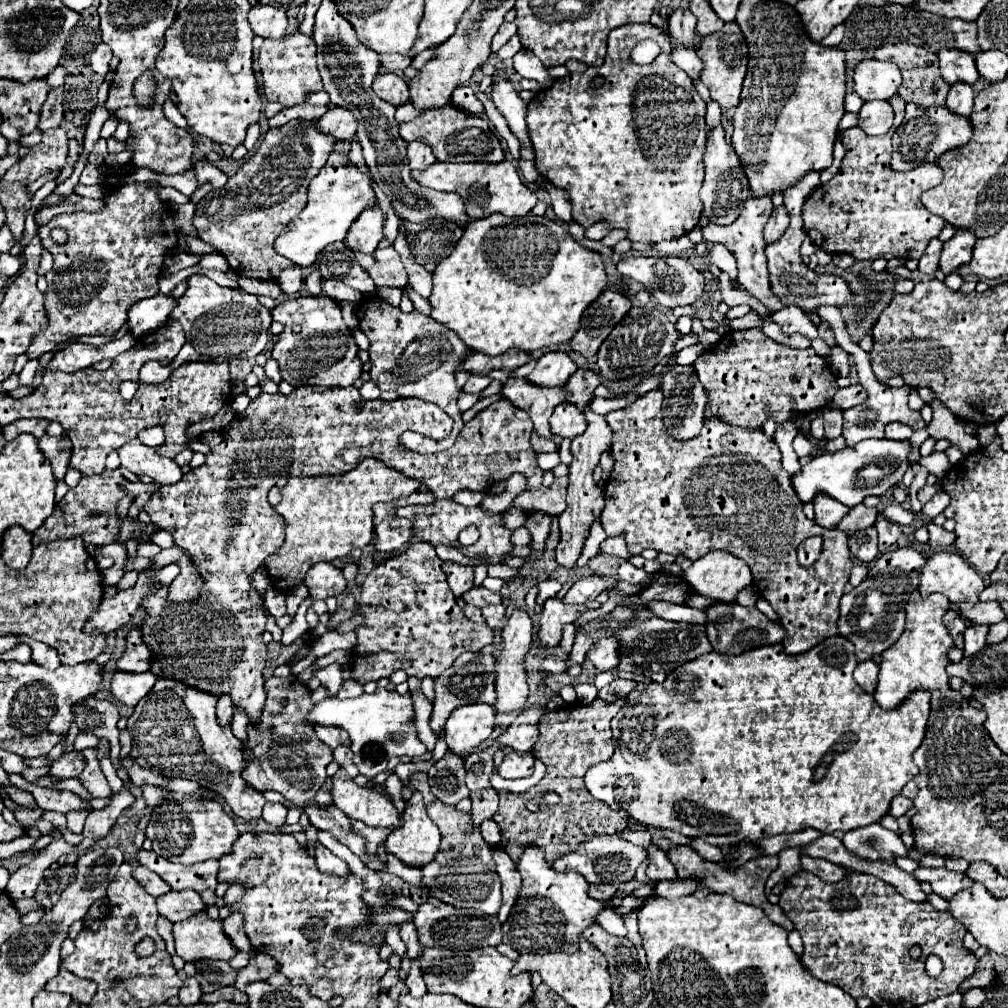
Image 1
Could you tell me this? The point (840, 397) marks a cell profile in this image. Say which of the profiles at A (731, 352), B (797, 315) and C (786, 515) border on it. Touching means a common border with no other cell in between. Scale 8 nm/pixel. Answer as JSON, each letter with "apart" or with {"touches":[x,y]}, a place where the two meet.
{"A":{"touches":[833,395]},"B":"apart","C":"apart"}

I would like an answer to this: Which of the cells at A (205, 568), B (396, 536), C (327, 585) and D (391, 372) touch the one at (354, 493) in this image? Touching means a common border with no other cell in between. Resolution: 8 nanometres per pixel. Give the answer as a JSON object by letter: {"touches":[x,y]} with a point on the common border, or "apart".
{"A":{"touches":[385,465]},"B":{"touches":[385,501]},"C":{"touches":[312,565]},"D":"apart"}

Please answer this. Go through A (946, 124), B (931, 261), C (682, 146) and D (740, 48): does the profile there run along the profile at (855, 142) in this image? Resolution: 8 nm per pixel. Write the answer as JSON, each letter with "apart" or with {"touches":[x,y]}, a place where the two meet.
{"A":{"touches":[891,150]},"B":{"touches":[926,247]},"C":"apart","D":"apart"}

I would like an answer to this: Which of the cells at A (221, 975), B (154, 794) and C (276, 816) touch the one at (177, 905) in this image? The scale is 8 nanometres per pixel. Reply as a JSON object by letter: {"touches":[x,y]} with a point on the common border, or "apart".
{"A":"apart","B":"apart","C":"apart"}

